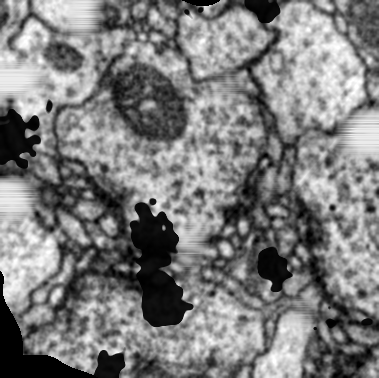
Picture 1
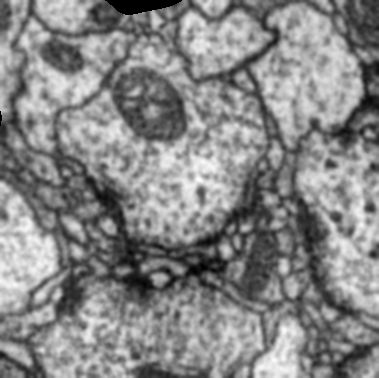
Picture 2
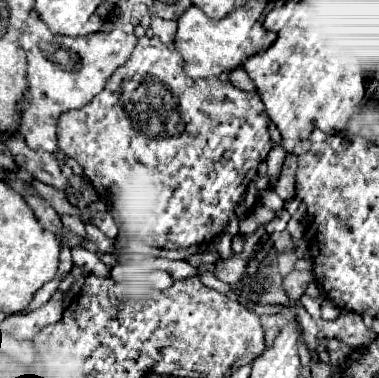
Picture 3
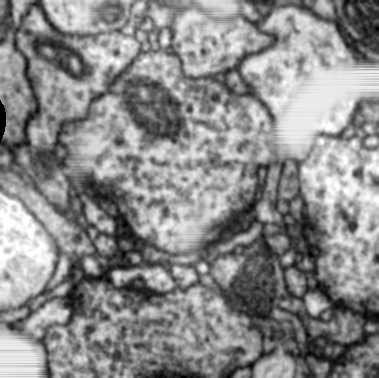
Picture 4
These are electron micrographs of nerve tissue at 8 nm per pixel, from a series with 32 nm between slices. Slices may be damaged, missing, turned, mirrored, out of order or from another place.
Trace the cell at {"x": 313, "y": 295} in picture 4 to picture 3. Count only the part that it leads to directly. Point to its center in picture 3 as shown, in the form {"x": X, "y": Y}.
{"x": 313, "y": 306}

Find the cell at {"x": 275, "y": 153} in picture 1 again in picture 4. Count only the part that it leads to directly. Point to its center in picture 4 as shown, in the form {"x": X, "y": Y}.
{"x": 265, "y": 211}

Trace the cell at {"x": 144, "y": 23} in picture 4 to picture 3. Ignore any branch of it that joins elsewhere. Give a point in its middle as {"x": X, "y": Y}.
{"x": 140, "y": 16}

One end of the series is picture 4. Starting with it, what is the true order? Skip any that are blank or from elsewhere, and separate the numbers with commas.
4, 3, 2, 1

